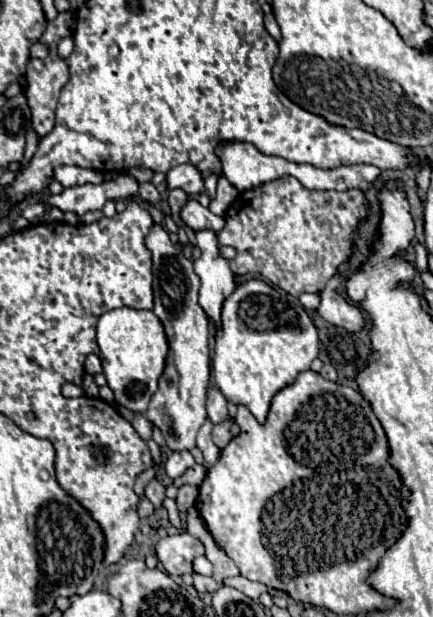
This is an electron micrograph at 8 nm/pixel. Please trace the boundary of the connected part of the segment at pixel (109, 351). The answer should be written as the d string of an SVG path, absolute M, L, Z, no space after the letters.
M112 309L98 319L98 347L100 347L100 361L102 373L108 381L108 387L114 391L116 403L128 407L132 411L146 411L154 389L158 389L158 377L162 375L162 361L166 361L166 335L162 333L162 323L154 317L152 311L138 311L138 309Z

